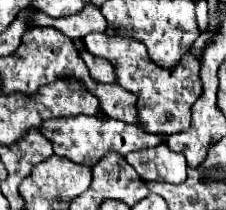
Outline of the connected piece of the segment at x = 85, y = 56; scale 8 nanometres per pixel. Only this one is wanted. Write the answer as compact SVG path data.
M82 50L80 56L82 56L82 60L86 62L92 78L94 78L96 82L116 82L114 74L112 74L112 64L110 64L106 58L92 56L92 54L88 54L86 50Z

